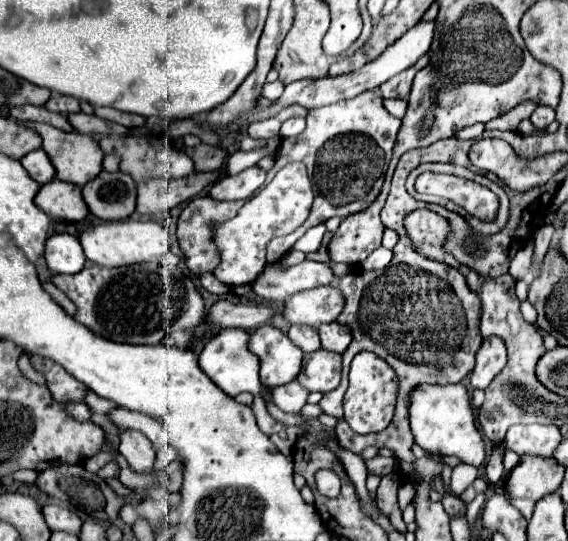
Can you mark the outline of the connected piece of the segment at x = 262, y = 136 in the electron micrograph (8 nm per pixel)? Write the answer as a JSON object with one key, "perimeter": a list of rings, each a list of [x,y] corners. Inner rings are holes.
{"perimeter":[[[281,112],[273,118],[267,118],[267,120],[261,120],[261,122],[253,122],[253,126],[247,126],[247,134],[251,138],[259,138],[259,140],[267,140],[271,136],[277,136],[279,134],[279,128],[283,124],[283,116]]]}

